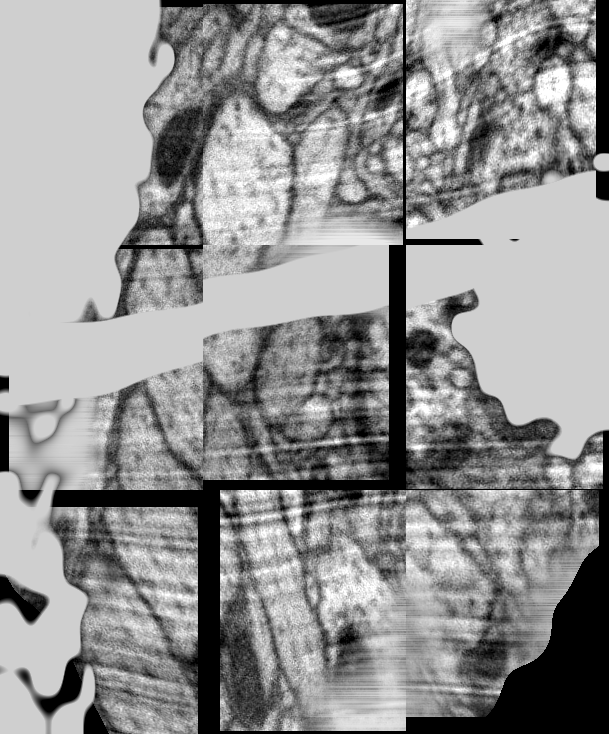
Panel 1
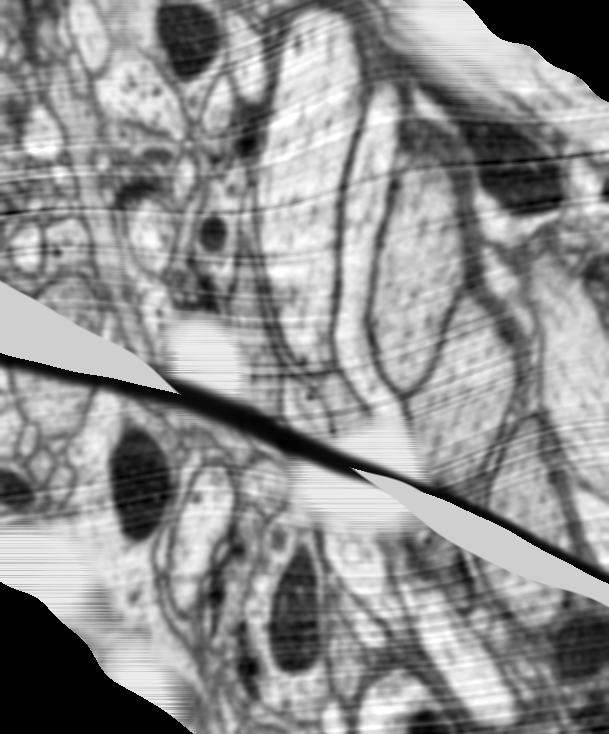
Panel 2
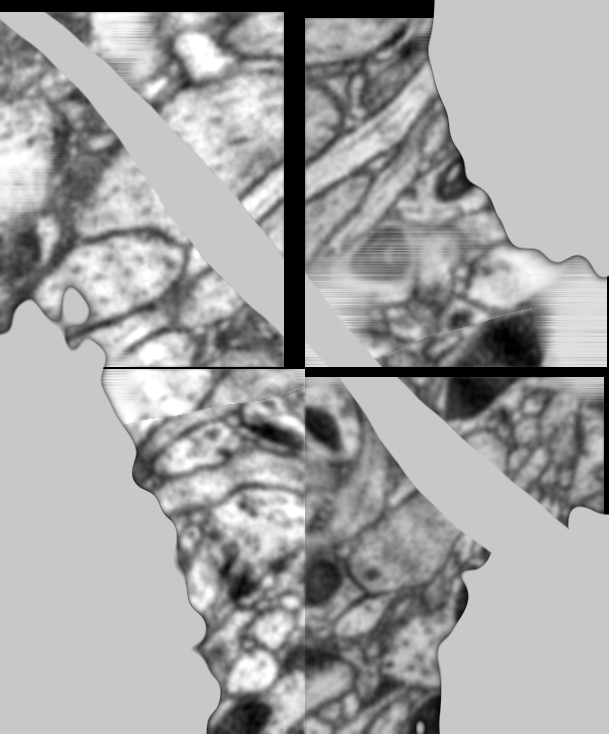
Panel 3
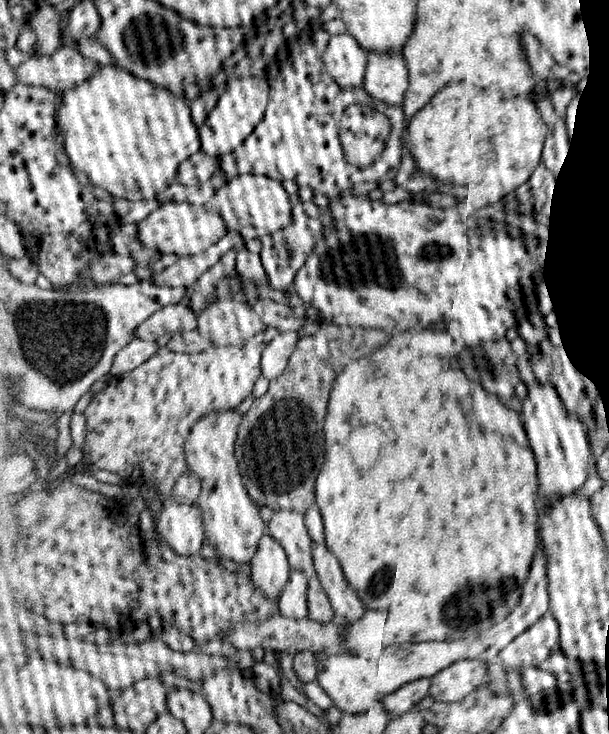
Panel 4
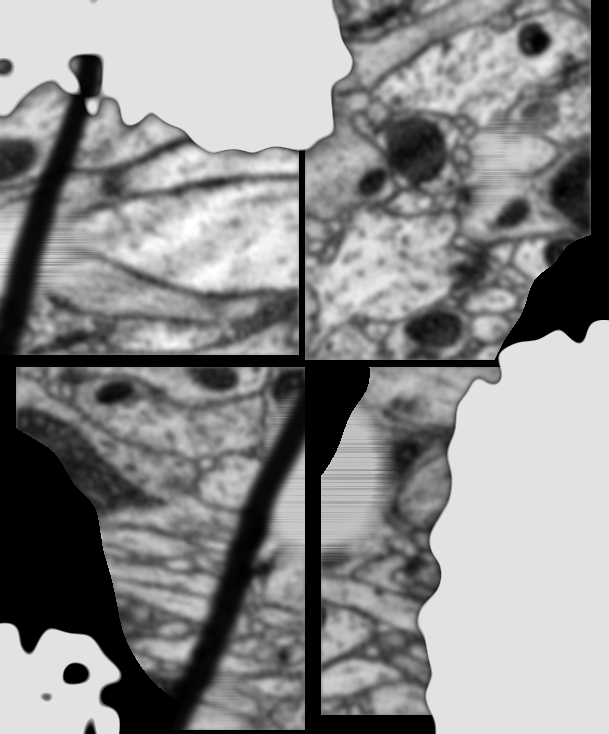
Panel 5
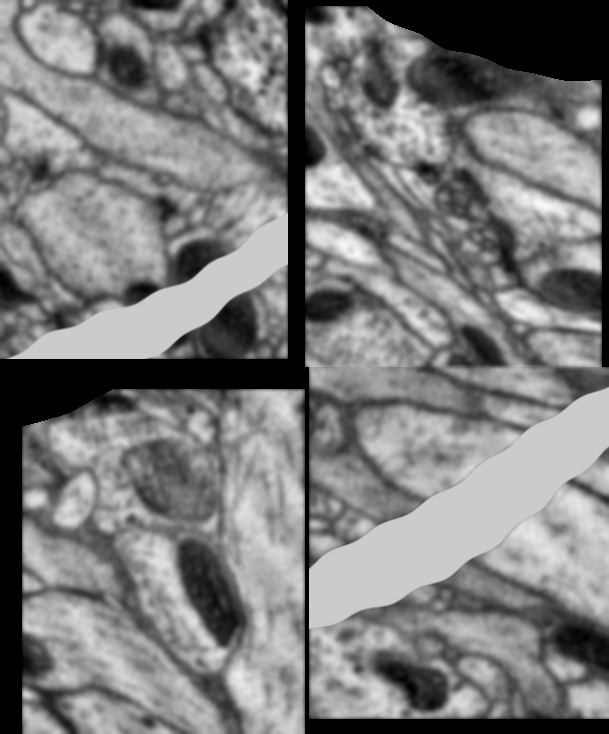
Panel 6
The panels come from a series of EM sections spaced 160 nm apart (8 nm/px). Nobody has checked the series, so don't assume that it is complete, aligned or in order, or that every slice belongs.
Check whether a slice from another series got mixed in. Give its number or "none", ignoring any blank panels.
4

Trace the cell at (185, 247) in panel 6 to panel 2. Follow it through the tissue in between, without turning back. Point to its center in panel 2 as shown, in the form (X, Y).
(66, 241)

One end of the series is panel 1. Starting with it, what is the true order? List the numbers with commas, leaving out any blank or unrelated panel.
1, 2, 3, 5, 6

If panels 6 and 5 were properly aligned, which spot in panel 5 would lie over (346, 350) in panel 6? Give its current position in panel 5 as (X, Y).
(186, 434)

